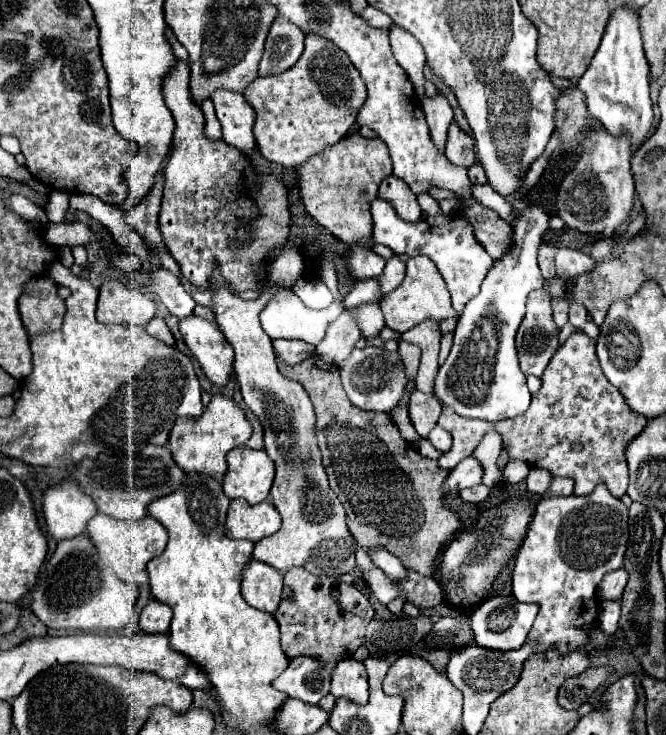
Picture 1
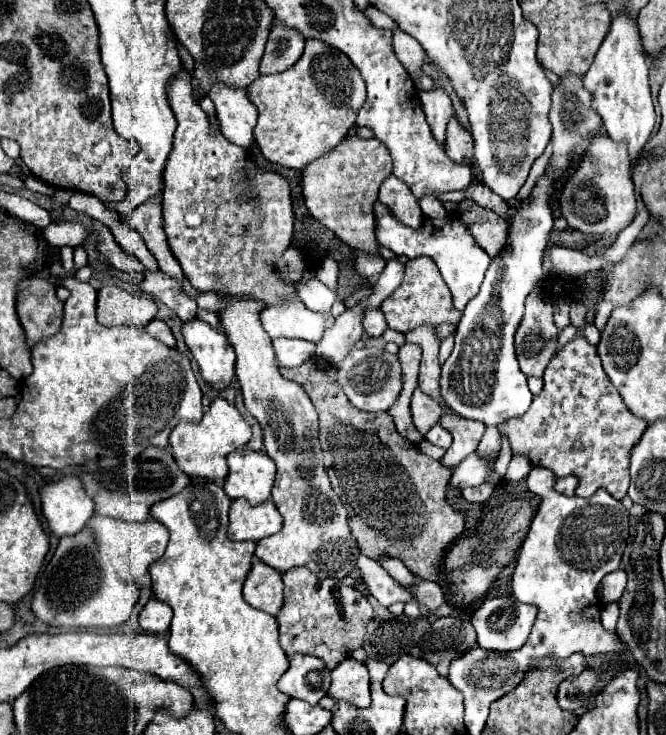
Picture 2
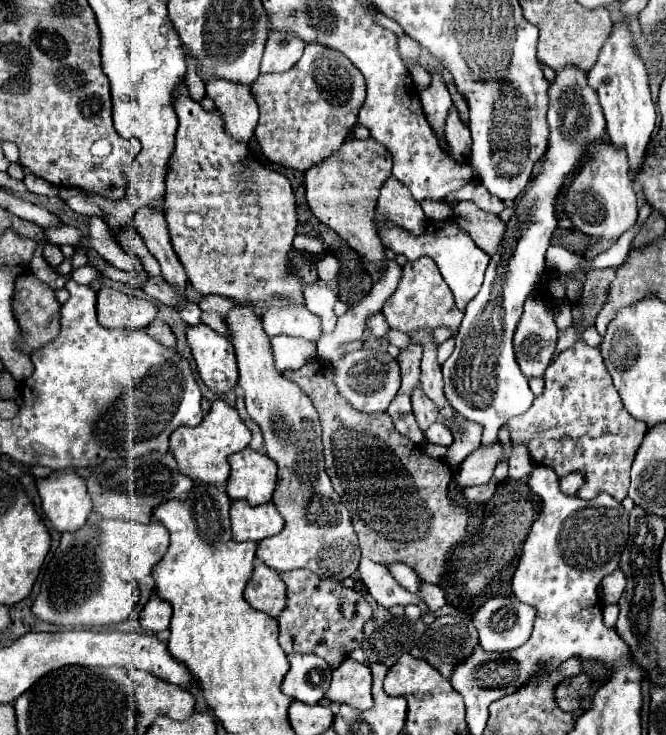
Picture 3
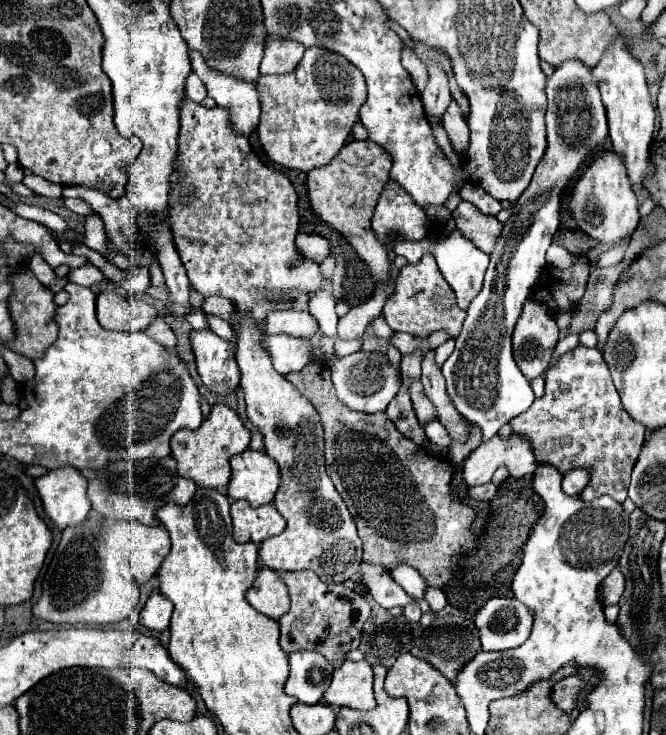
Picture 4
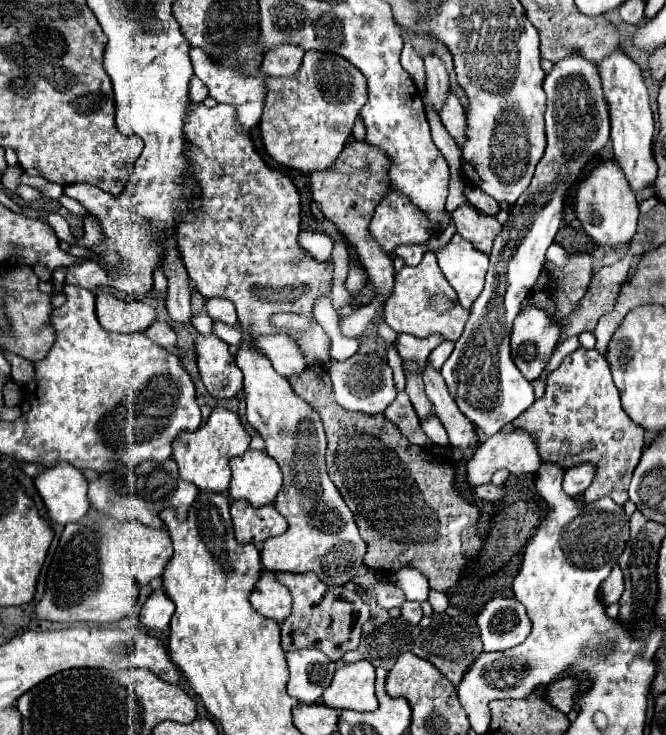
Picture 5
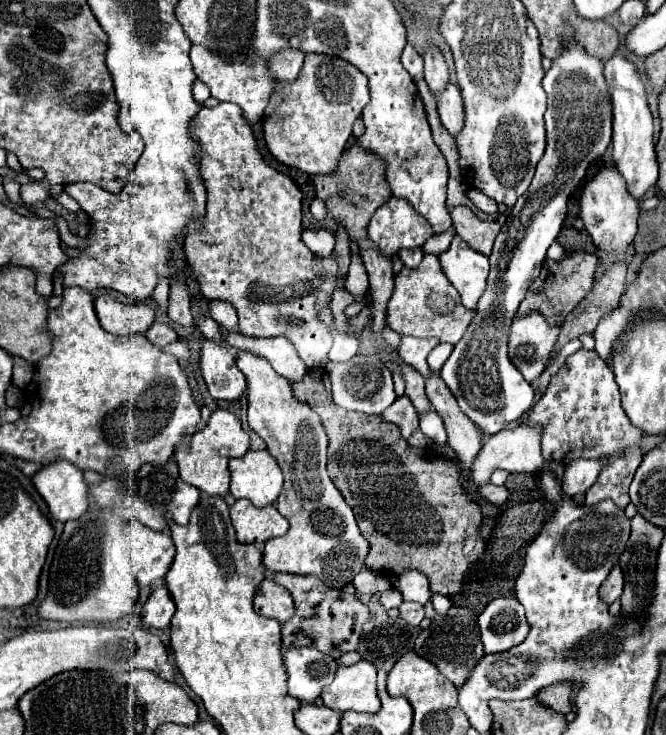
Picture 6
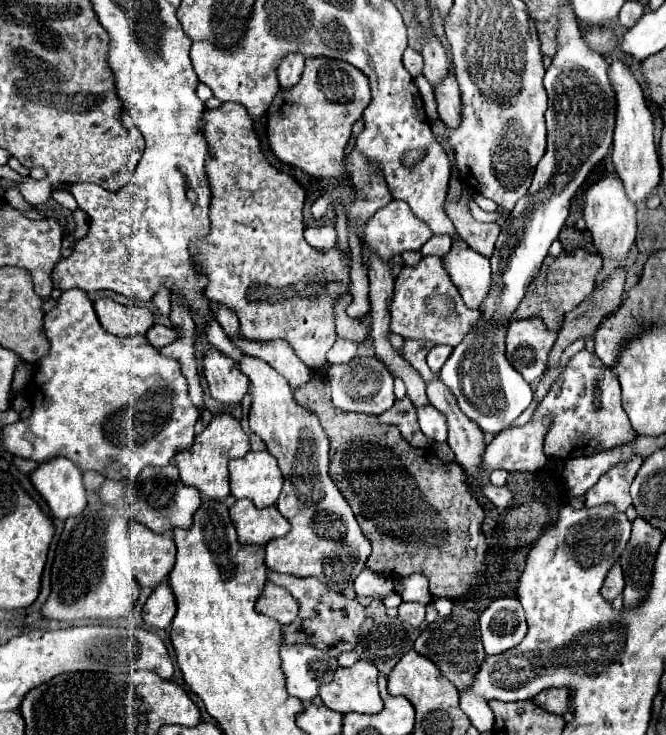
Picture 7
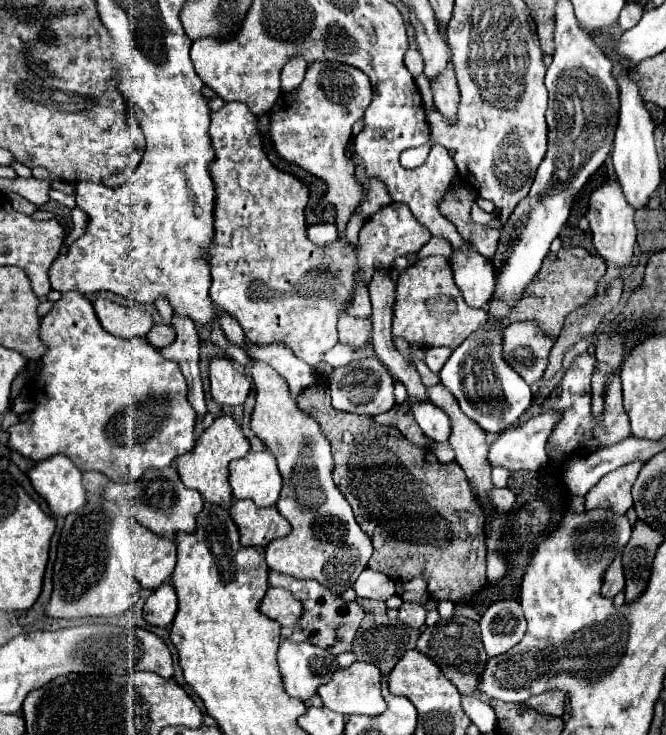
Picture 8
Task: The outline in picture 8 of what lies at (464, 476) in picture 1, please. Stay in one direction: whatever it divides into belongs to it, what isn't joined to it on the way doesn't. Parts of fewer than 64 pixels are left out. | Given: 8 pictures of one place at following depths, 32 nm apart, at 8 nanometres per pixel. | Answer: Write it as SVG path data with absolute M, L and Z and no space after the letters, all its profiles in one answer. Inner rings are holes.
M544 412L544 414L538 414L538 416L530 418L526 424L522 424L518 428L508 428L508 430L500 432L498 438L494 440L494 444L488 450L488 464L492 468L502 466L510 472L516 472L516 470L536 472L536 470L540 470L548 462L548 454L546 454L544 446L546 446L546 440L548 440L552 428L556 426L556 422L558 422L556 412Z

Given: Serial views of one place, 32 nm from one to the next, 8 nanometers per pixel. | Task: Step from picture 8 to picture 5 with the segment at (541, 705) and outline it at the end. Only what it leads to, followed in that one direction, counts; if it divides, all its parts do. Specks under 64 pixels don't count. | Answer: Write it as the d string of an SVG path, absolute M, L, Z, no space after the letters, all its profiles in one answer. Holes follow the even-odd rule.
M568 676L568 678L556 680L548 686L546 698L550 700L552 706L556 706L564 714L568 714L568 712L572 712L572 700L578 696L578 692L580 692L580 682L572 676Z

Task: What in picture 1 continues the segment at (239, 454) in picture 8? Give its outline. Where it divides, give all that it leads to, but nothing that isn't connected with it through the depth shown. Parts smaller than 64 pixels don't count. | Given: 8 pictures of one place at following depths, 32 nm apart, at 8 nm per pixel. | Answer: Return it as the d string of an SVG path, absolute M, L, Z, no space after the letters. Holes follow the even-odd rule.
M214 394L200 418L196 420L180 418L174 424L166 446L172 452L176 464L184 472L200 472L200 474L220 478L226 472L226 454L236 446L244 446L250 434L252 434L252 426L246 420L244 410L232 398Z

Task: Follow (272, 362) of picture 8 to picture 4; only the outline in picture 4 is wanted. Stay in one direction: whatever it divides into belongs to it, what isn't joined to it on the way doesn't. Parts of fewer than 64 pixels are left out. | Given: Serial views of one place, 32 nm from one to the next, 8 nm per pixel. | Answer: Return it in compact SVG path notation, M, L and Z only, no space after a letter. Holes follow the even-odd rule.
M204 314L204 318L206 318L208 326L212 328L212 332L216 332L220 338L224 338L224 340L228 340L228 342L234 342L234 340L236 340L236 332L232 330L230 322L222 320L222 318L216 316L216 314ZM278 334L278 336L266 336L266 344L274 368L280 374L300 372L312 360L312 356L308 356L308 340Z

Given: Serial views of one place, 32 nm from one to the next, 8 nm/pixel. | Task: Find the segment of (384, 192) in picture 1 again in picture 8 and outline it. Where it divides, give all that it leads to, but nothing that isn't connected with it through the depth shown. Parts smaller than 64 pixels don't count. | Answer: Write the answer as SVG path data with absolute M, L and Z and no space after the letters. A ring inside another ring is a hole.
M226 102L218 112L210 114L210 142L216 152L216 158L208 166L210 176L216 188L214 204L214 236L212 248L208 248L208 266L210 266L210 298L218 308L230 312L238 318L244 336L254 344L272 344L284 342L300 360L318 368L324 360L324 354L338 342L336 320L340 310L348 308L348 302L354 294L354 272L360 270L362 280L368 284L374 272L374 264L392 268L396 256L416 254L432 234L424 224L420 224L410 208L400 202L392 202L378 210L360 230L358 252L348 242L332 242L330 246L314 246L306 238L304 208L308 204L308 188L294 178L270 164L262 150L262 138L258 134L256 116L248 110L246 104Z

